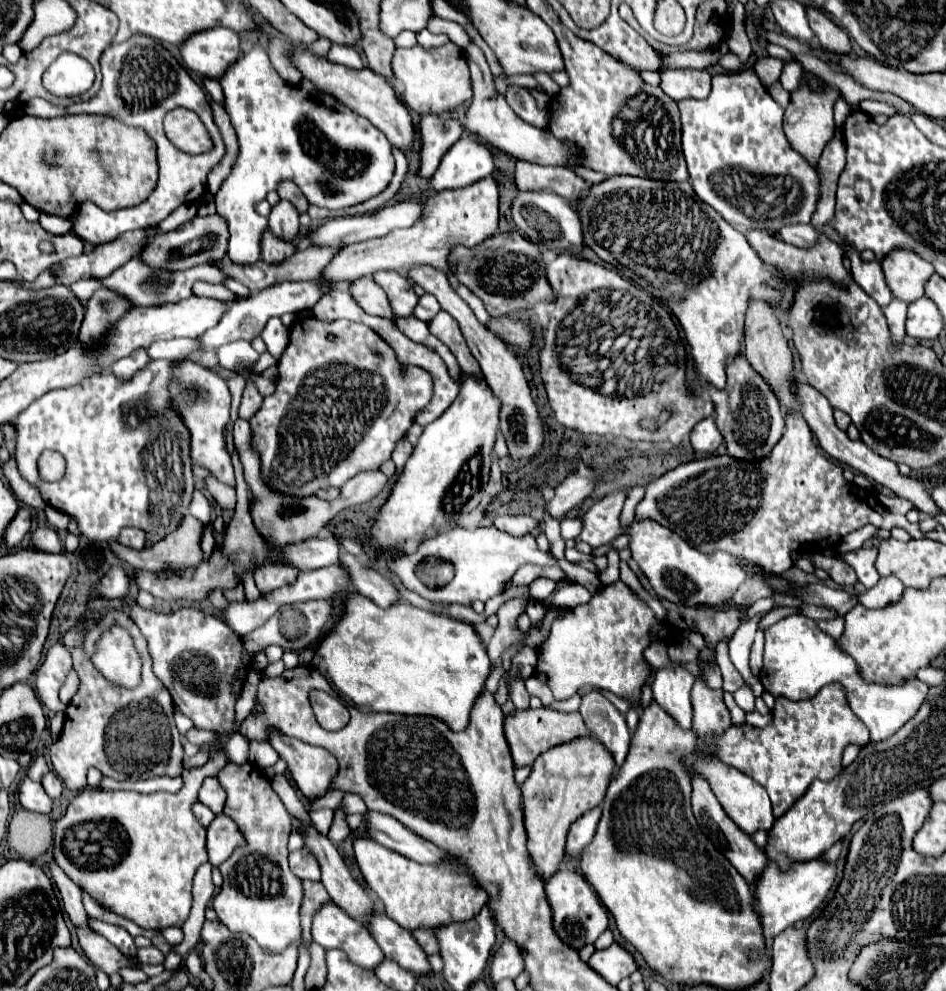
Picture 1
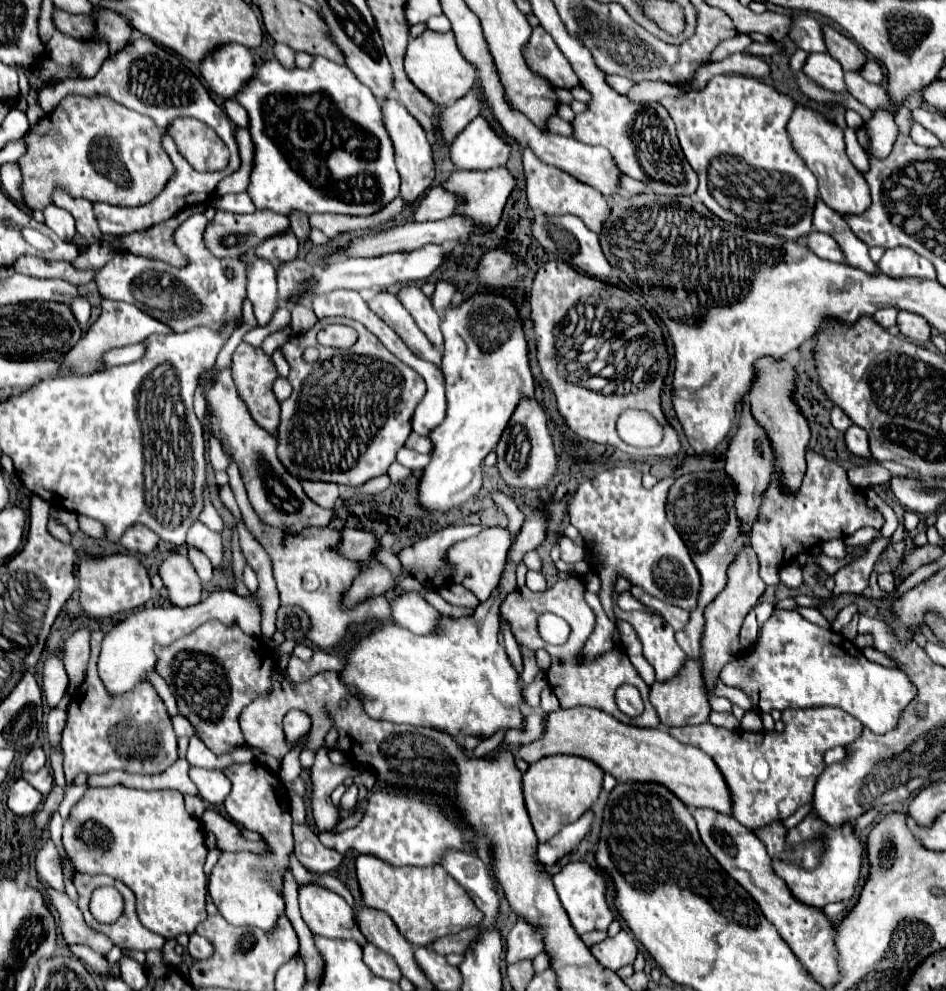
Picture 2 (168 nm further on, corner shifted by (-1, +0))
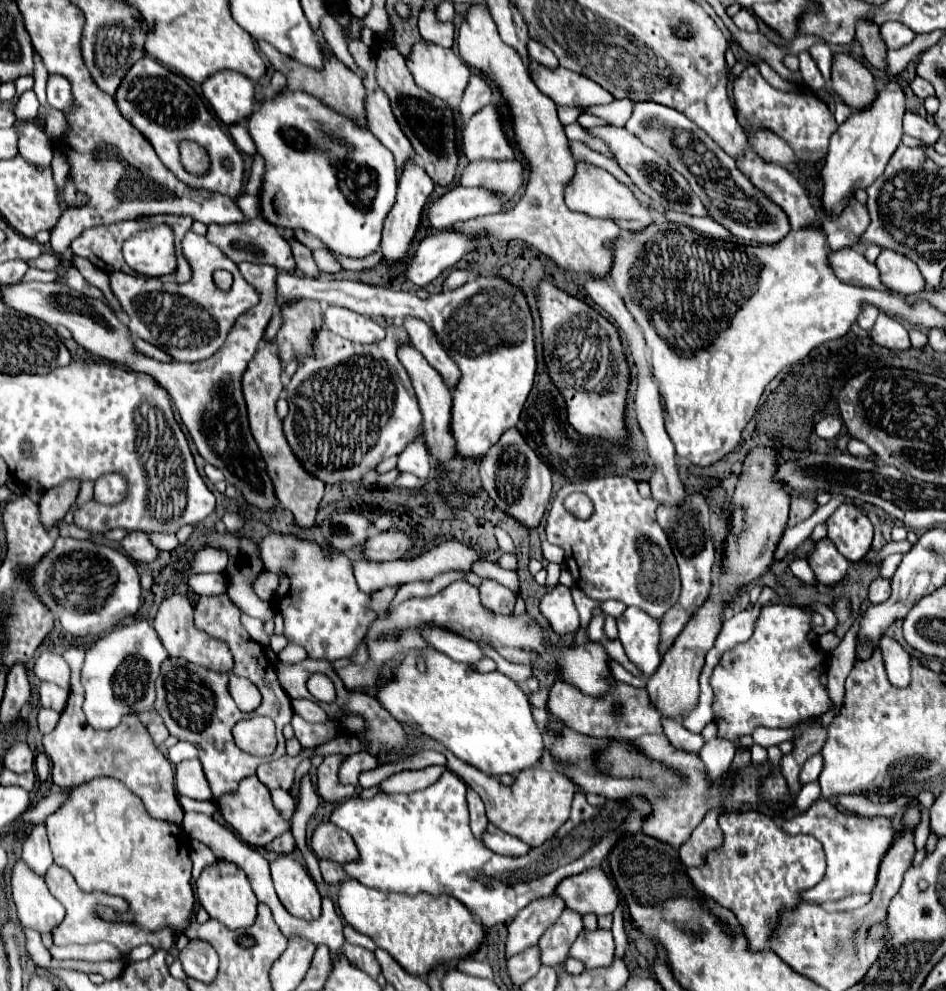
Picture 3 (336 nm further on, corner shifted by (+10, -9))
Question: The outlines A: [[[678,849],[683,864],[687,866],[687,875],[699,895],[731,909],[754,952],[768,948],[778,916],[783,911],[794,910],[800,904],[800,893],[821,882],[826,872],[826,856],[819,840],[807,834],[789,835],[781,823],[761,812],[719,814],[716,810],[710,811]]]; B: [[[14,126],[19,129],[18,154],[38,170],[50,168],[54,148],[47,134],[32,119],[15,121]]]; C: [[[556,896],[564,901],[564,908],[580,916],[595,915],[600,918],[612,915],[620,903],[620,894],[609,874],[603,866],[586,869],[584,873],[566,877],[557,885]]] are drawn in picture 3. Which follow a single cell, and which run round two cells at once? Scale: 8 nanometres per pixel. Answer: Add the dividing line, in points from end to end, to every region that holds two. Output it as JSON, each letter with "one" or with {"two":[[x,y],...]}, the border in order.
{"A":{"two":[[720,814],[717,817],[717,824],[723,840],[706,855],[703,863],[687,867]]},"B":"one","C":"one"}

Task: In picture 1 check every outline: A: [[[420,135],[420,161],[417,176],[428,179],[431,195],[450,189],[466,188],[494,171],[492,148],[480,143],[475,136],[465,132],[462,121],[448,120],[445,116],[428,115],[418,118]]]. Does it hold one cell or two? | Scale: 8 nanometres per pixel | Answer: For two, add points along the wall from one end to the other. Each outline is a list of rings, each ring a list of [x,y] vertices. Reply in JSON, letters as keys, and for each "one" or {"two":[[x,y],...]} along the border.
{"A":{"two":[[465,132],[442,155],[429,179]]}}

